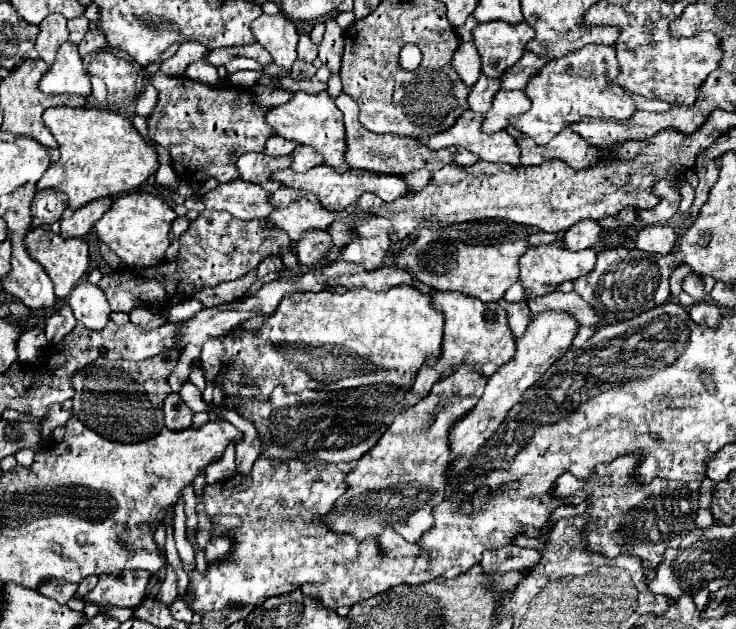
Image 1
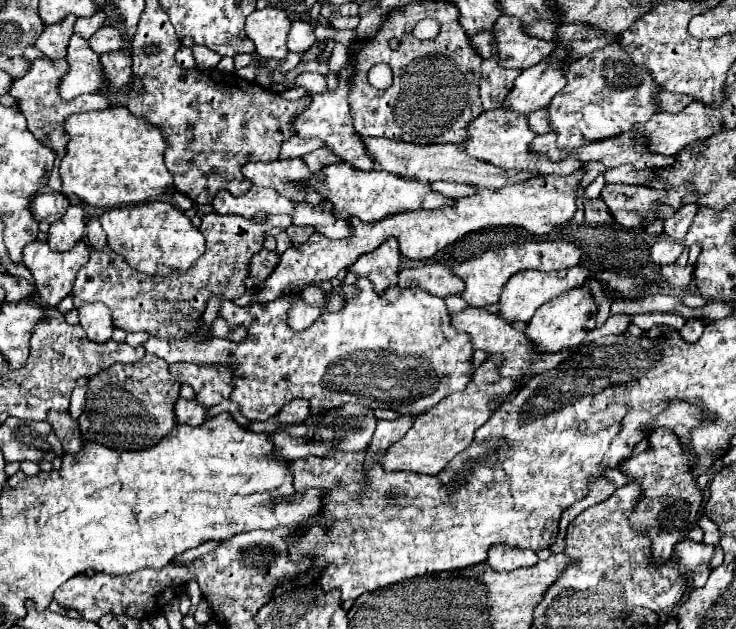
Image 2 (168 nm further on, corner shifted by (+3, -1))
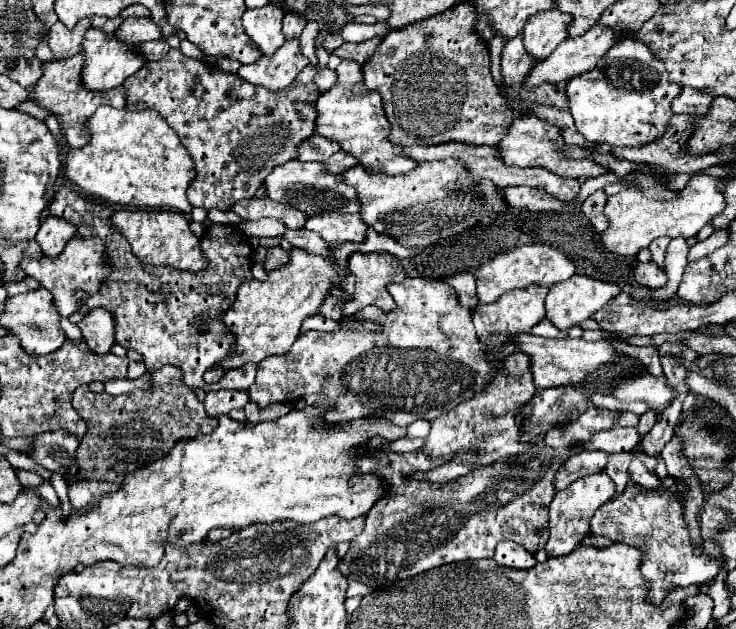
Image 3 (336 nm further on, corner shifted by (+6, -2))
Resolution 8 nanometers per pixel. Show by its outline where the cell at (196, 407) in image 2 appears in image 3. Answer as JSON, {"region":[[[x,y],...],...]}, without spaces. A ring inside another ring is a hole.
{"region":[[[217,390],[207,392],[205,396],[205,410],[211,418],[217,418],[221,414],[229,414],[235,408],[243,408],[249,402],[247,392],[243,390]]]}

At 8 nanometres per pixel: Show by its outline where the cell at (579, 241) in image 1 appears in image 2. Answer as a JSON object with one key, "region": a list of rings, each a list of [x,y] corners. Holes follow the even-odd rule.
{"region":[[[532,241],[532,243],[512,244],[496,250],[490,249],[476,259],[454,265],[452,269],[466,283],[466,291],[462,293],[462,299],[466,299],[466,303],[472,307],[488,307],[498,301],[502,287],[512,275],[526,271],[526,269],[538,269],[538,271],[568,269],[568,267],[578,265],[578,261],[580,261],[580,249],[568,241],[558,241],[558,243],[556,241],[550,241],[550,243]]]}

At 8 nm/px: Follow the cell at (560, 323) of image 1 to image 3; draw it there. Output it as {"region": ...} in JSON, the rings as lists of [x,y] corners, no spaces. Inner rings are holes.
{"region":[[[575,274],[573,278],[551,286],[547,300],[545,300],[545,318],[561,332],[569,332],[573,326],[579,326],[583,320],[591,318],[597,310],[601,310],[601,306],[605,306],[607,300],[617,296],[619,292],[621,292],[621,288],[617,284],[601,282],[601,280],[593,280],[589,276]]]}

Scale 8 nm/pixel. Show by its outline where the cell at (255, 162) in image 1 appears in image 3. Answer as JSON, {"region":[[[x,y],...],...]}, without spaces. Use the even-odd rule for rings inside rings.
{"region":[[[289,160],[285,166],[277,166],[277,170],[273,170],[261,186],[265,188],[265,194],[271,200],[293,206],[309,216],[323,214],[323,212],[343,212],[343,214],[359,212],[359,204],[355,200],[355,190],[351,186],[343,184],[341,176],[327,174],[323,162]]]}

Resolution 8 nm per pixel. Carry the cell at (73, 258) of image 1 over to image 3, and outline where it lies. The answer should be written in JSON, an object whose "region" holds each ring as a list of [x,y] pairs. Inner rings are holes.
{"region":[[[73,238],[59,256],[43,256],[39,260],[25,258],[21,260],[21,268],[27,276],[35,278],[43,288],[53,294],[53,306],[61,316],[77,312],[79,304],[83,304],[89,294],[97,292],[101,282],[109,274],[109,266],[103,258],[103,242],[99,238]]]}

